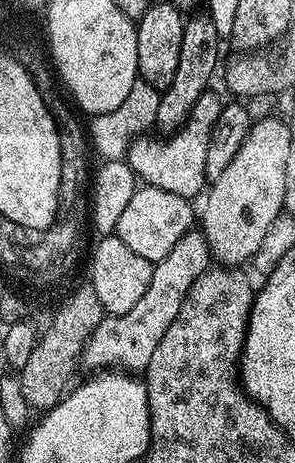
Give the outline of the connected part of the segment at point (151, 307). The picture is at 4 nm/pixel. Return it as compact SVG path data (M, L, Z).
M203 231L187 232L178 240L174 250L166 254L166 258L153 263L150 286L146 294L142 294L142 299L131 310L126 310L126 314L105 315L104 320L98 322L78 361L79 367L96 368L92 370L147 370L154 349L158 342L162 342L162 334L166 334L170 322L178 318L178 310L182 310L182 302L186 302L190 286L194 286L194 282L198 282L200 275L209 267L210 253Z

